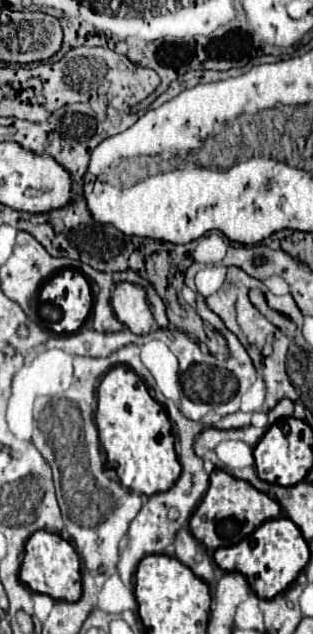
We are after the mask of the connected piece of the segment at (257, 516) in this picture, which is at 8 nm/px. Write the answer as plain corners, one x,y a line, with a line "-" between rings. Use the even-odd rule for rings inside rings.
215,469
211,473
211,485
209,491
205,493
203,501
199,503
197,511
193,513
189,527
191,533
211,551
215,551
217,547
227,547
227,545
235,545
239,541
243,541
245,537
249,537
261,523
275,519
281,515
281,505
271,499
269,495
257,491
251,483
233,477
231,473
223,471
223,469

